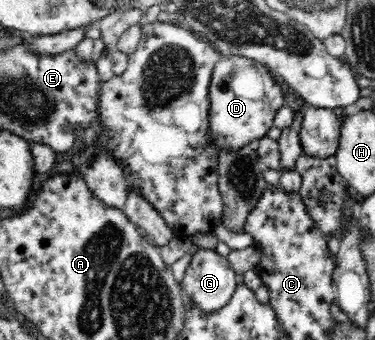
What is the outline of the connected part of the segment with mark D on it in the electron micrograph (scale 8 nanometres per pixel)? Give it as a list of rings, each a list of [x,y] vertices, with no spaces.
[[[224,56],[212,71],[210,130],[220,149],[258,141],[273,126],[275,111],[284,103],[283,91],[269,69],[244,57]]]

